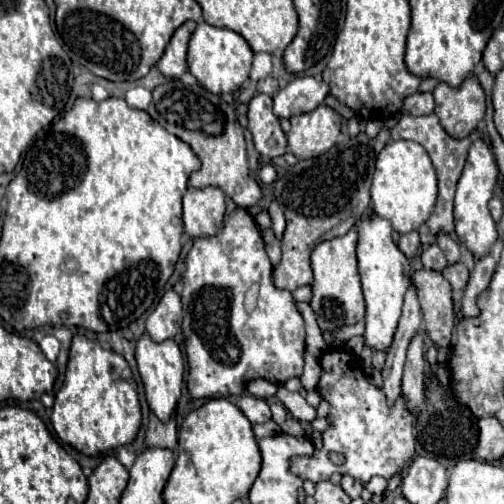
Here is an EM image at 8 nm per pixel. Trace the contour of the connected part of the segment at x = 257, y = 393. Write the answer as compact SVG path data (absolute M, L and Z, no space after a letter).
M254 379L248 383L246 391L254 397L260 397L260 399L268 399L268 397L274 397L276 391L278 391L278 385L276 383L270 383L266 379Z

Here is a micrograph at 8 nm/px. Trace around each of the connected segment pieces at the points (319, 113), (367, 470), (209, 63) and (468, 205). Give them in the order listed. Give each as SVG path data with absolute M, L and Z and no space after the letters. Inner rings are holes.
M320 105L310 113L294 115L290 119L292 129L288 131L288 149L298 159L312 159L334 147L340 135L340 115Z
M328 347L320 357L322 377L318 383L318 391L326 391L326 401L330 403L330 419L332 427L322 433L324 447L314 451L312 457L296 457L292 459L292 473L302 479L310 479L314 483L322 479L330 479L334 471L342 475L352 475L354 479L366 483L370 477L380 475L384 479L392 479L398 475L406 463L414 457L414 427L412 417L404 407L404 399L400 397L394 407L388 409L386 397L380 389L370 385L366 373L362 371L358 359L342 347ZM330 451L340 451L346 457L344 465L334 465L330 461Z
M200 21L196 31L192 33L192 39L190 39L188 69L198 79L198 83L204 89L212 91L214 95L236 93L250 75L252 55L254 53L252 53L250 45L246 43L246 39L242 35L238 35L238 33L234 33L230 29L212 27L212 25Z
M474 139L470 153L468 153L468 161L464 165L464 171L462 171L462 177L458 181L456 199L454 199L456 233L474 257L488 255L496 237L498 237L496 225L494 225L490 211L488 211L488 201L492 197L492 189L496 185L496 179L498 179L498 163L496 163L496 157L492 153L490 143L484 139Z

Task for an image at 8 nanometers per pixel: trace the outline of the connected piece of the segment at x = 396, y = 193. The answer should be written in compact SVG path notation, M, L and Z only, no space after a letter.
M390 141L376 159L376 173L372 179L374 213L392 223L398 233L416 231L434 211L438 187L432 161L422 145L414 141Z

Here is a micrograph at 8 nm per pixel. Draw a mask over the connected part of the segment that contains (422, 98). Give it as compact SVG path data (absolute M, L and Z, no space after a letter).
M414 93L414 95L406 97L402 111L408 115L432 115L434 113L432 93Z

